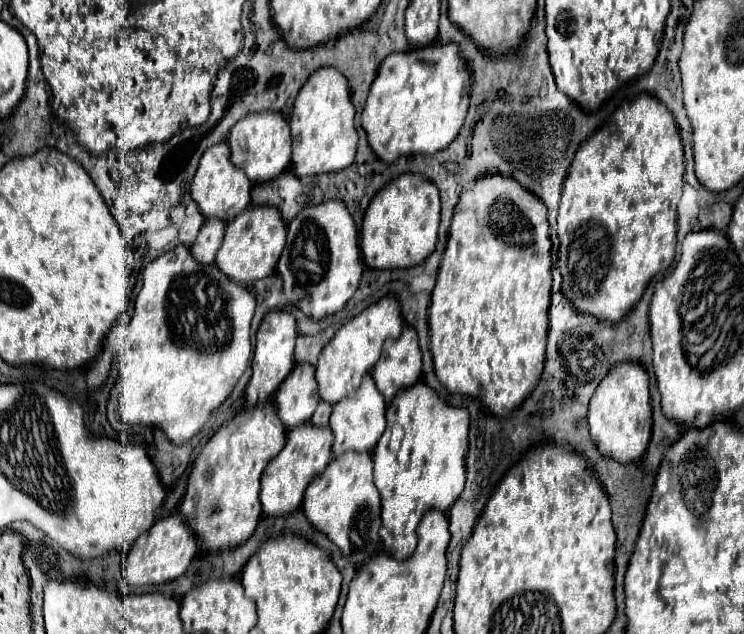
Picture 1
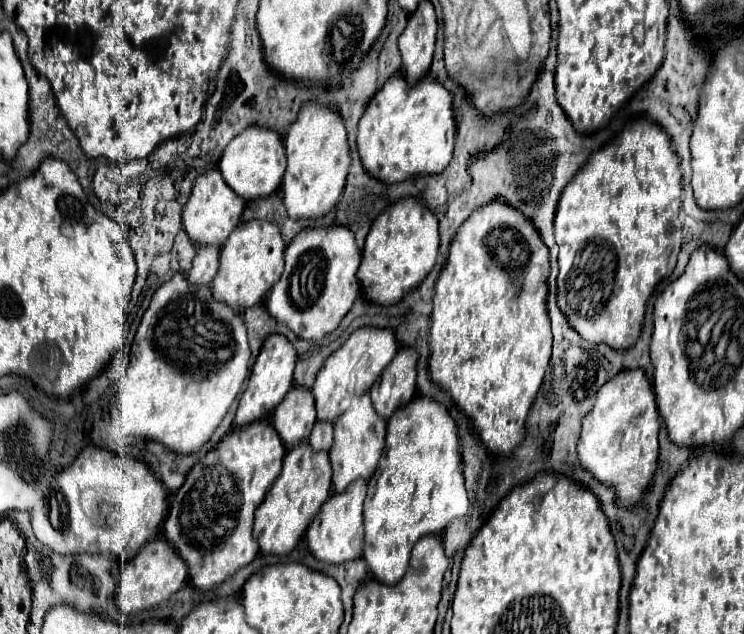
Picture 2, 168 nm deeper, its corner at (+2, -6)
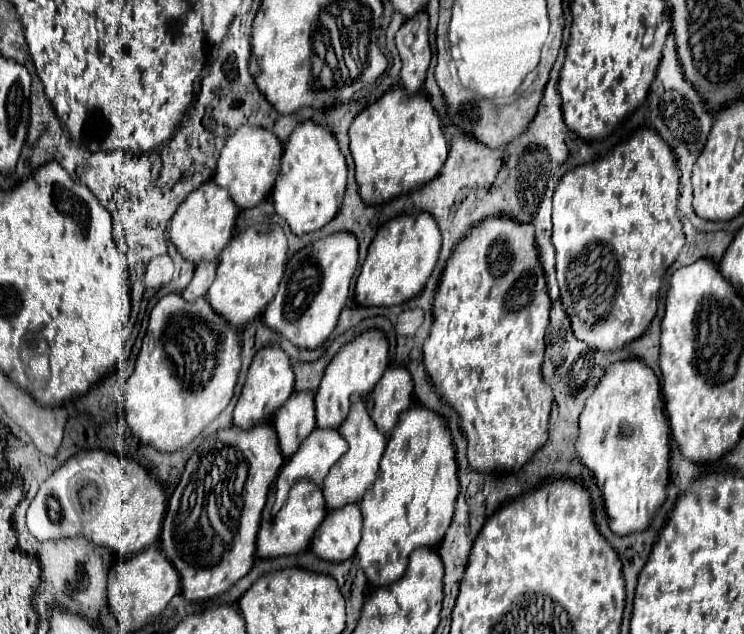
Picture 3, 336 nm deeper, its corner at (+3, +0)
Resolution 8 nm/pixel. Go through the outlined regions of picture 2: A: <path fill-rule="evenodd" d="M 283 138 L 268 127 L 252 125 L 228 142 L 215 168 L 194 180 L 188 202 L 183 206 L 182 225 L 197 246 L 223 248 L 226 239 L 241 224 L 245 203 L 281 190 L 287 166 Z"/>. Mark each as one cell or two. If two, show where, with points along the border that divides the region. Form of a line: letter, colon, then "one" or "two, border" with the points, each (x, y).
A: two, border (216, 166), (225, 183), (236, 194), (247, 200)

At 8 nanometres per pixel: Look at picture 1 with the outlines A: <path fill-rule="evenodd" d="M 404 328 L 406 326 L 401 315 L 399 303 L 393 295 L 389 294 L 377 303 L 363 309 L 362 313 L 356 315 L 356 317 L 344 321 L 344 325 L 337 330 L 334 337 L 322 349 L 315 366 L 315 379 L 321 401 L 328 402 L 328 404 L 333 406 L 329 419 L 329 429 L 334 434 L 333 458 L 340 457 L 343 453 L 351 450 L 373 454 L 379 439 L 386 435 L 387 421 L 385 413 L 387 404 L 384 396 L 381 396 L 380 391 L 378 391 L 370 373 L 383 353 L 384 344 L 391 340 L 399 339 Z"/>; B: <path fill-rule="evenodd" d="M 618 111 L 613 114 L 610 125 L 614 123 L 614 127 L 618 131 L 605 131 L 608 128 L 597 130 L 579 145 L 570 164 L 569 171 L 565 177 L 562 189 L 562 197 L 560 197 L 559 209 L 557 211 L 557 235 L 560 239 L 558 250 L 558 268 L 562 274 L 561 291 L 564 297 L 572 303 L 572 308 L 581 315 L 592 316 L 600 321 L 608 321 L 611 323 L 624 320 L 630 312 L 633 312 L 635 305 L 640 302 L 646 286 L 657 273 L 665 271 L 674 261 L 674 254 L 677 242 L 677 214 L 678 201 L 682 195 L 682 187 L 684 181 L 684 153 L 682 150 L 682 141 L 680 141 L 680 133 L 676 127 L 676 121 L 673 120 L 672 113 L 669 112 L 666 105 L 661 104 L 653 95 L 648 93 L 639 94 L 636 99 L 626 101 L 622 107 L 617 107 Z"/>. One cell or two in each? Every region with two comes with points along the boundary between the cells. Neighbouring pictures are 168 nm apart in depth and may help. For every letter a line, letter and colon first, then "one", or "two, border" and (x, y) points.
A: two, border (369, 375), (367, 374), (361, 380), (357, 388), (332, 405)
B: one

